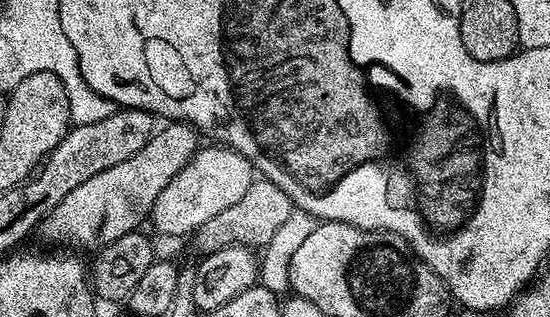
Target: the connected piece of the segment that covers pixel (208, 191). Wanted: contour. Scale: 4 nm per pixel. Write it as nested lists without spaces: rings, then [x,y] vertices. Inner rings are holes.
[[[200,147],[195,155],[187,161],[187,165],[157,194],[149,213],[149,220],[155,223],[157,231],[164,232],[167,236],[183,236],[186,232],[194,233],[202,224],[209,222],[209,218],[213,218],[213,214],[221,214],[221,210],[233,206],[233,202],[237,202],[237,198],[241,198],[241,194],[245,194],[245,190],[249,190],[249,186],[253,182],[253,169],[249,161],[240,152],[235,152],[231,148],[215,147],[219,148]]]

